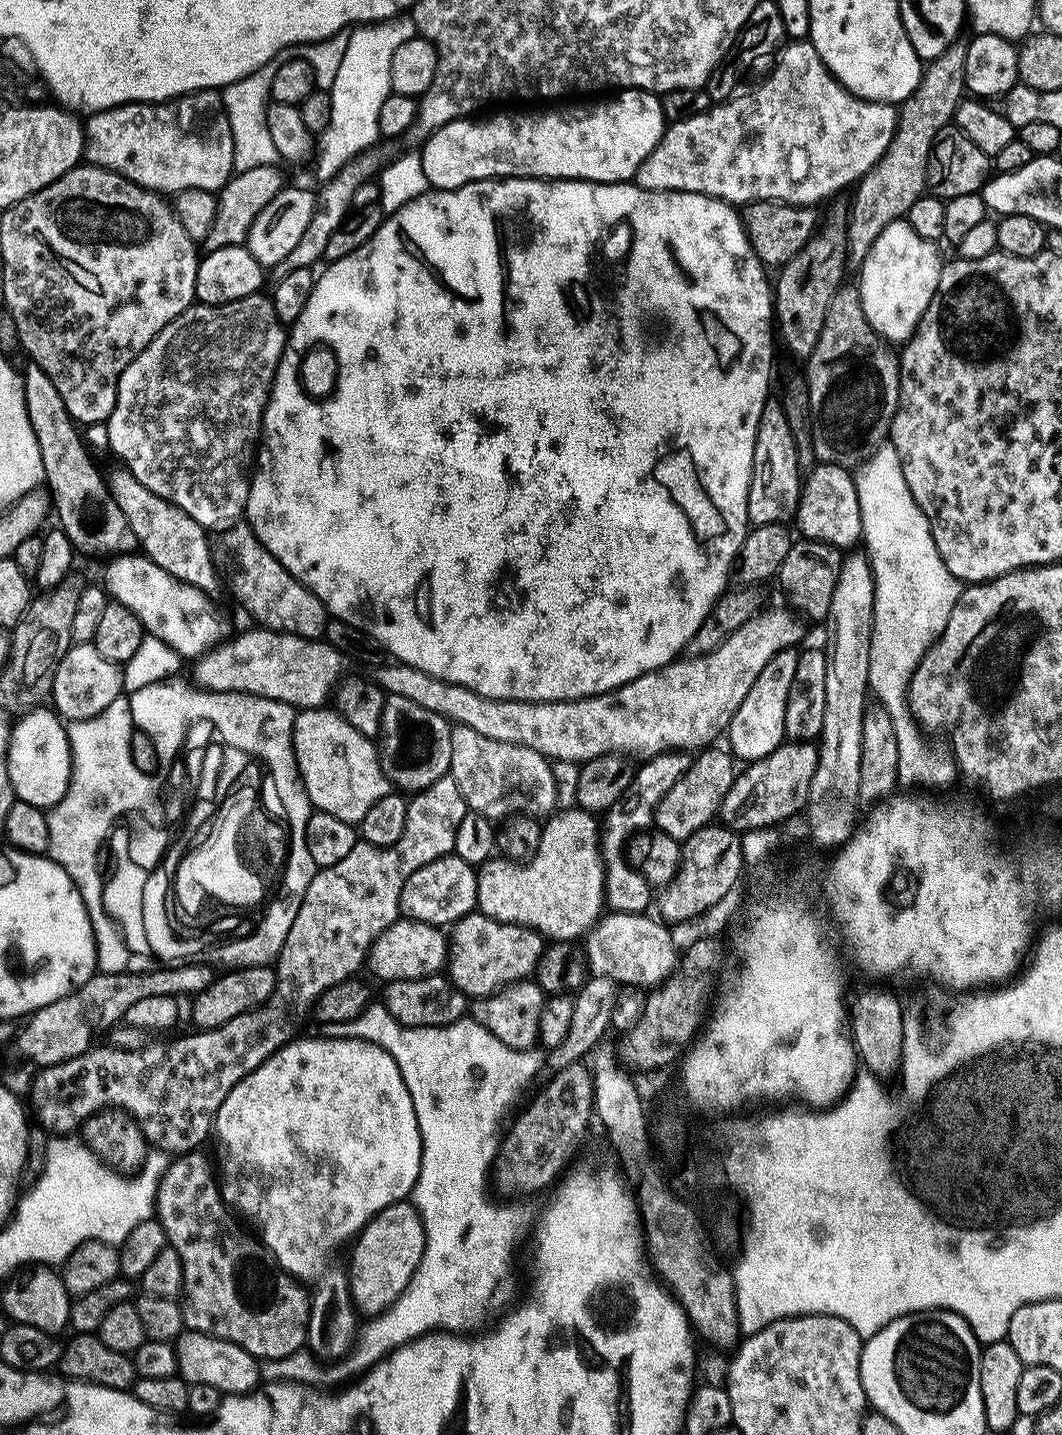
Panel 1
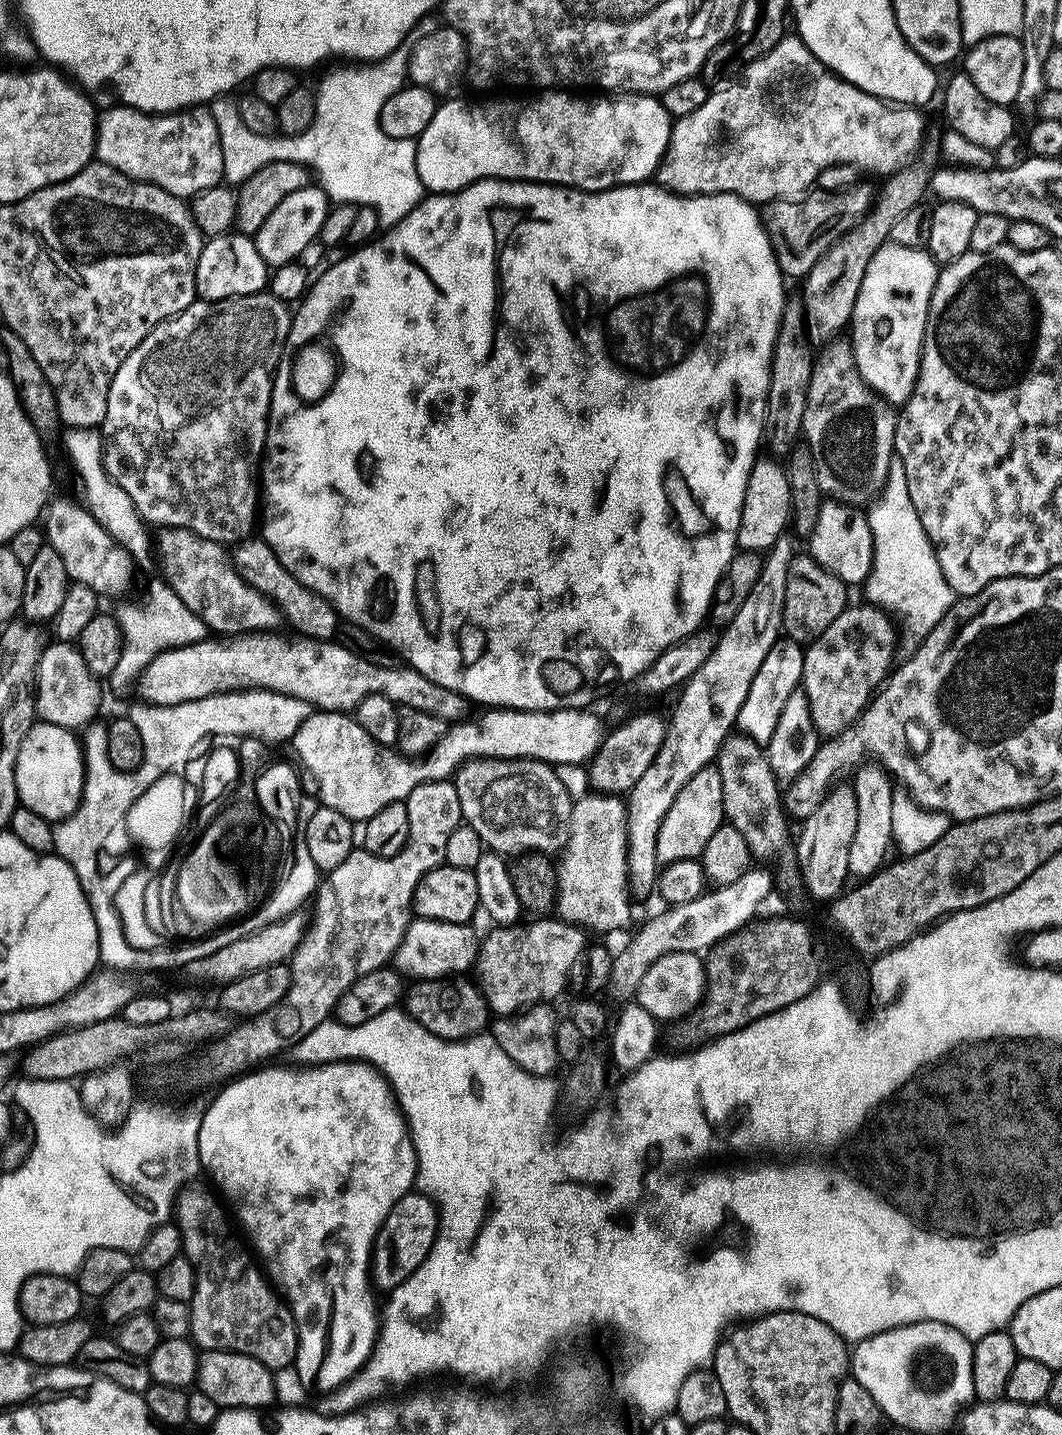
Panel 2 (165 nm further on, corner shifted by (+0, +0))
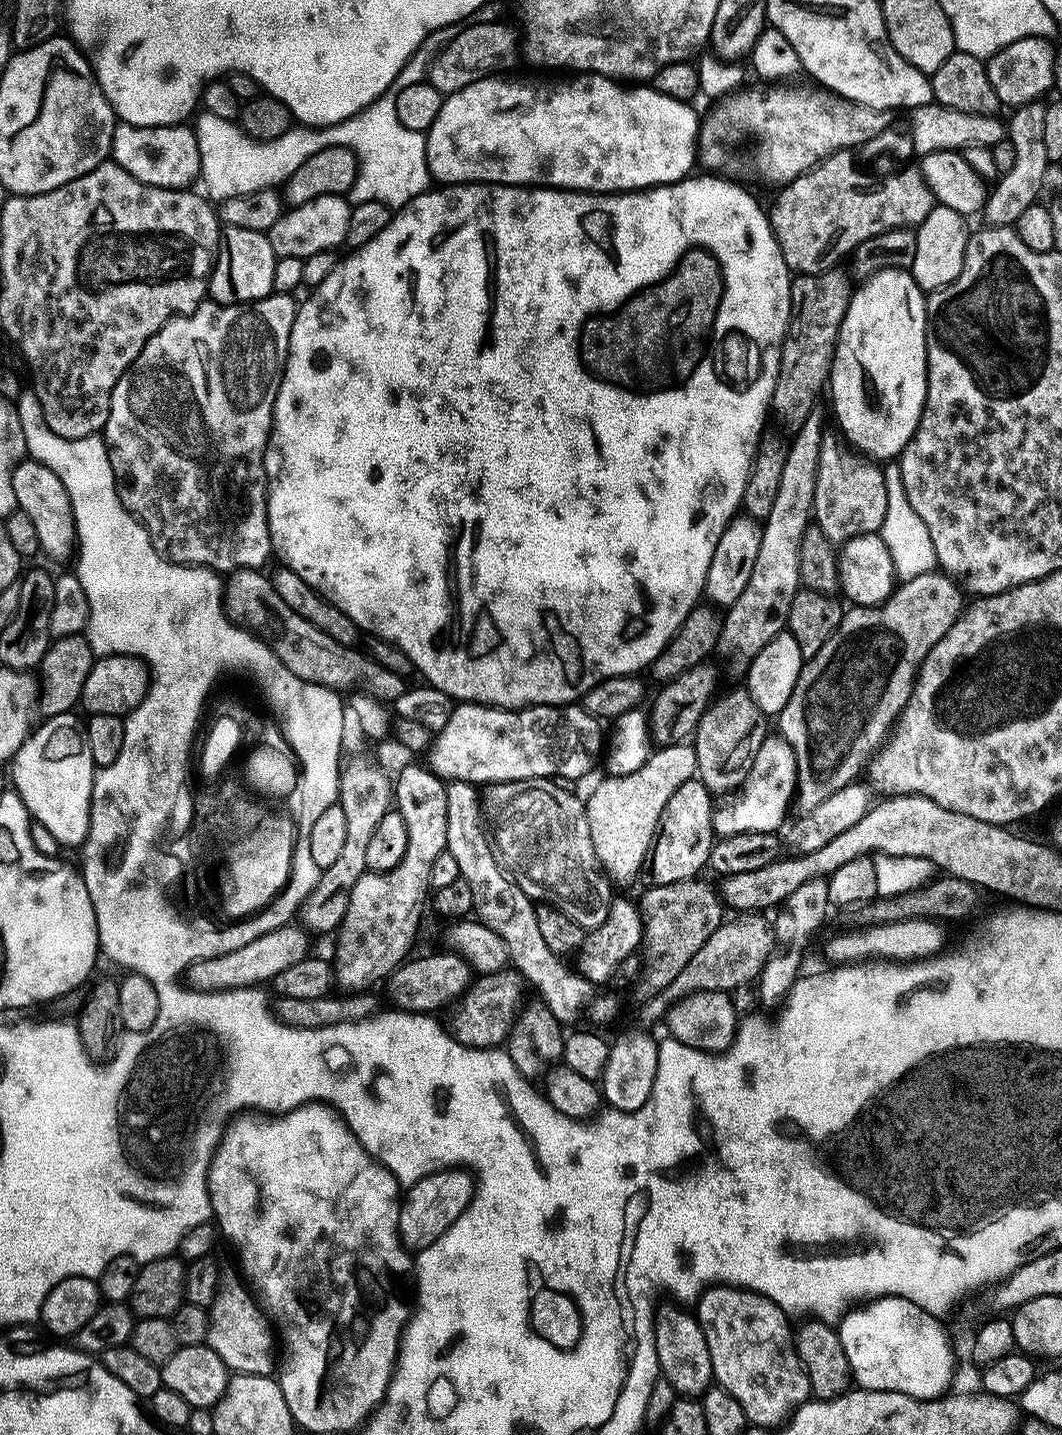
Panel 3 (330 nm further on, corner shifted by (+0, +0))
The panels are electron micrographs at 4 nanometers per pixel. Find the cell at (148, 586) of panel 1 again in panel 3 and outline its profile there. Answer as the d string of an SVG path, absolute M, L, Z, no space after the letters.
M26 458L12 472L12 485L19 511L34 518L34 527L38 530L38 542L43 555L53 556L56 560L66 559L71 552L73 555L74 545L78 540L76 519L72 513L70 498L66 494L66 486L62 486L60 479L45 464Z

